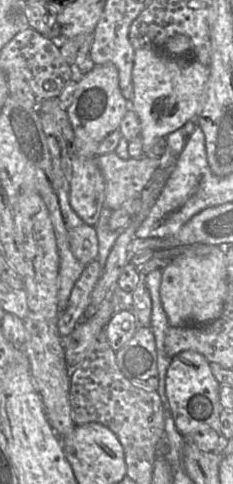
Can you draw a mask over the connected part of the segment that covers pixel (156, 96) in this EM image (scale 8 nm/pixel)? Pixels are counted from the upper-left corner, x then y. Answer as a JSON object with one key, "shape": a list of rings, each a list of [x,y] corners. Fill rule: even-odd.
{"shape":[[[153,48],[135,50],[132,68],[133,97],[129,101],[141,124],[144,152],[150,154],[159,138],[166,138],[192,119],[197,119],[204,106],[204,94],[210,68],[194,59],[181,60]]]}

